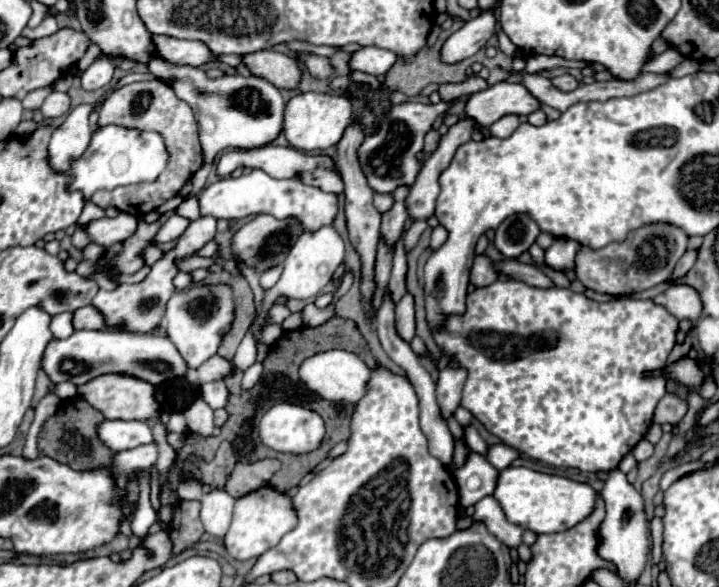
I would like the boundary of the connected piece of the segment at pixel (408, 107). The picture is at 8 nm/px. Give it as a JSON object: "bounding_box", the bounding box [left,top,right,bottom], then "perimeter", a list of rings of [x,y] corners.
{"bounding_box":[359,100,453,194],"perimeter":[[[441,100],[439,104],[397,104],[389,110],[389,114],[381,120],[381,130],[373,136],[367,136],[365,142],[359,148],[359,162],[363,168],[363,174],[373,190],[379,194],[393,194],[401,186],[413,186],[417,174],[423,168],[423,160],[417,158],[419,152],[423,152],[423,138],[433,128],[435,120],[443,116],[453,102]]]}

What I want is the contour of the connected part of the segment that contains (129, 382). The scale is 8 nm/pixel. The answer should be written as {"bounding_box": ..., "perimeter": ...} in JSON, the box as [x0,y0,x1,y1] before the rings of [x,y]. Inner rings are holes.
{"bounding_box":[77,376,159,422],"perimeter":[[[99,376],[97,380],[91,380],[89,384],[83,384],[77,388],[79,396],[85,396],[93,408],[103,412],[105,418],[109,420],[143,420],[151,422],[159,418],[159,404],[155,400],[155,386],[151,384],[141,384],[141,380],[133,380],[129,376]]]}

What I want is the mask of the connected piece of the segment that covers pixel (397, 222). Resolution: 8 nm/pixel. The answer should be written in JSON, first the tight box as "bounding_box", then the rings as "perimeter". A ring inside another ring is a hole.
{"bounding_box":[381,188,409,248],"perimeter":[[[401,188],[401,192],[393,194],[395,206],[381,220],[381,238],[391,248],[395,248],[397,240],[401,238],[401,232],[407,226],[407,216],[405,216],[405,198],[407,198],[407,192],[409,192],[409,188]]]}

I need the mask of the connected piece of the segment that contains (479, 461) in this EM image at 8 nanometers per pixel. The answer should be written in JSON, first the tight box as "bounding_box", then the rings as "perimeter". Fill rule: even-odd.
{"bounding_box":[453,450,499,508],"perimeter":[[[469,450],[465,464],[453,474],[459,488],[459,504],[467,508],[481,498],[491,496],[497,484],[497,474],[499,472],[481,454]]]}

